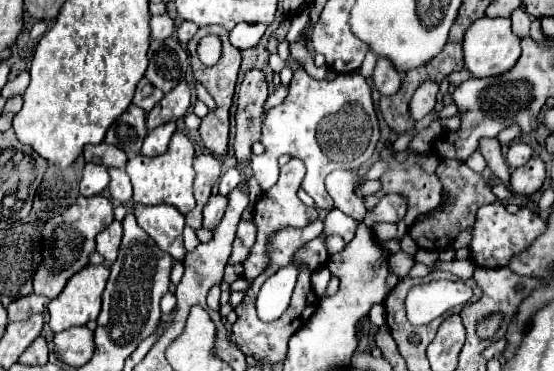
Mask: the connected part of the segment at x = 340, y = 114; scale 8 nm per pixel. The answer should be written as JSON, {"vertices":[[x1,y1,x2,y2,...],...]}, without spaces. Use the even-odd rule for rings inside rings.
{"vertices":[[303,69,295,71,285,101,269,109,261,125,261,143,265,153,251,157,253,177,263,191,269,190,278,180,278,159,283,153,297,157,305,163,307,173,303,189,315,199,321,209,333,209,333,199,325,191,325,177,335,169,357,171,367,163,379,141,379,123,371,99,371,87,361,73,339,73,333,81,317,81]]}

